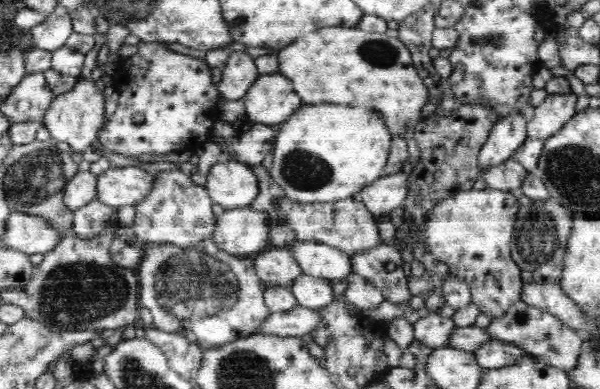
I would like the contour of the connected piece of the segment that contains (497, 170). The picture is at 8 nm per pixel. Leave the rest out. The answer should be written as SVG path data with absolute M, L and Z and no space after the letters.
M509 159L503 164L481 171L481 177L487 183L487 188L499 189L502 192L523 187L523 181L529 175L531 173L515 159Z

